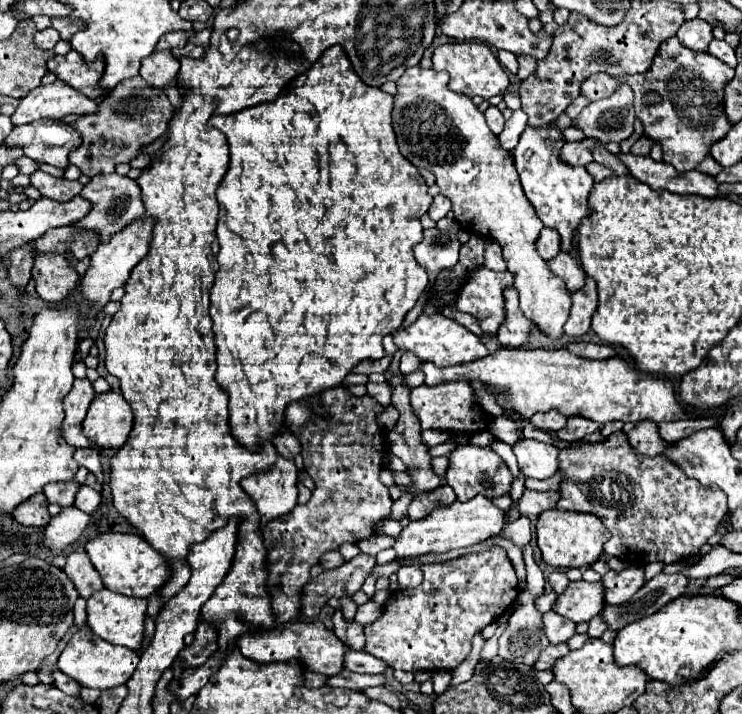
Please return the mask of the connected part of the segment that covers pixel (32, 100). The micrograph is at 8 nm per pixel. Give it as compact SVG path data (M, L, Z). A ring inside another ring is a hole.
M56 80L54 84L38 86L24 96L12 116L14 124L30 124L34 120L58 120L68 114L92 114L96 102Z

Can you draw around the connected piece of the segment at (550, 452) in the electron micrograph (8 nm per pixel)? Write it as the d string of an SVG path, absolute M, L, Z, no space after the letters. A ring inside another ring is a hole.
M518 440L514 444L520 472L526 478L546 480L558 470L558 448L538 440Z

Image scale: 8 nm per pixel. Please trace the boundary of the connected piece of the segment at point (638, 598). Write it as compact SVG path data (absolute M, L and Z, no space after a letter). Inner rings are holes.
M658 574L648 580L632 598L620 606L604 606L602 620L608 630L620 632L624 626L658 612L668 602L684 594L688 578L684 574Z

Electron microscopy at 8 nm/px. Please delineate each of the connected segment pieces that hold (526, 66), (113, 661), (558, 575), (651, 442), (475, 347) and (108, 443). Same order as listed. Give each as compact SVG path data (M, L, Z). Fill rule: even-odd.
M518 56L519 69L517 77L520 80L526 79L537 68L537 61L530 56Z
M82 626L68 642L68 646L62 650L58 658L58 670L62 670L66 676L76 680L80 686L86 688L98 688L98 690L108 690L116 688L120 684L126 684L132 672L136 670L138 664L138 654L130 648L114 646L102 638L98 638L88 626Z
M552 572L552 574L548 576L548 582L552 584L552 588L554 588L558 594L562 594L562 590L570 584L570 580L566 578L564 572Z
M638 422L628 434L626 434L630 446L638 450L642 456L656 456L662 454L668 444L658 436L658 428L654 422Z
M440 312L418 316L418 320L410 328L398 330L394 334L394 344L400 349L394 353L391 365L384 373L387 381L394 374L400 373L400 358L406 350L414 352L422 362L432 362L432 364L436 364L440 368L444 368L444 366L456 366L456 364L464 364L464 362L472 362L472 360L480 360L482 356L488 356L490 354L482 338L478 338L472 332L468 332L456 320L442 316Z
M118 392L96 394L82 422L84 436L100 448L122 448L132 430L132 410Z

